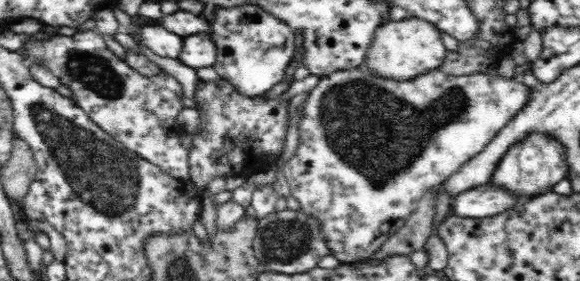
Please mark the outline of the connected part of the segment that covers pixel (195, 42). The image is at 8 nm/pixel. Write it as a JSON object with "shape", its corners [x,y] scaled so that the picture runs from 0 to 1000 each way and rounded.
{"shape":[[[341,110],[319,128],[316,189],[312,189],[309,214],[336,249],[367,238],[376,210],[374,181],[376,167],[367,142],[367,125]]]}

